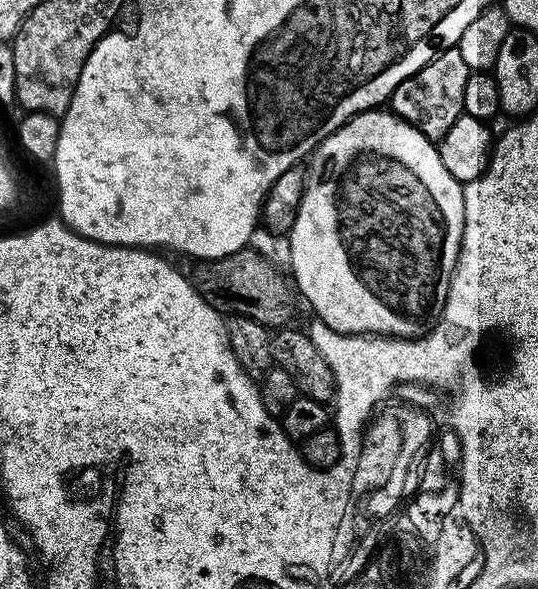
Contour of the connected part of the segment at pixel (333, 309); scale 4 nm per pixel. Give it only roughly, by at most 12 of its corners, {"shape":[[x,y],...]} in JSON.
{"shape":[[385,108],[308,159],[291,278],[337,333],[414,339],[463,186]]}

